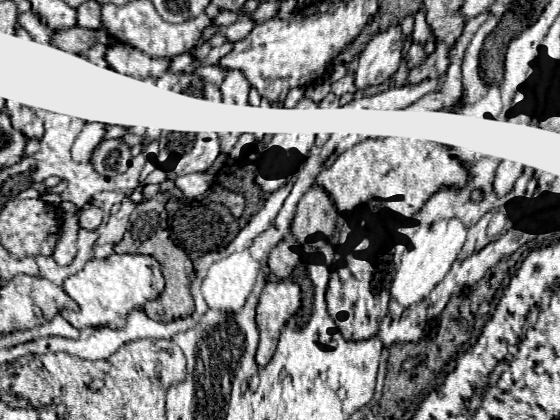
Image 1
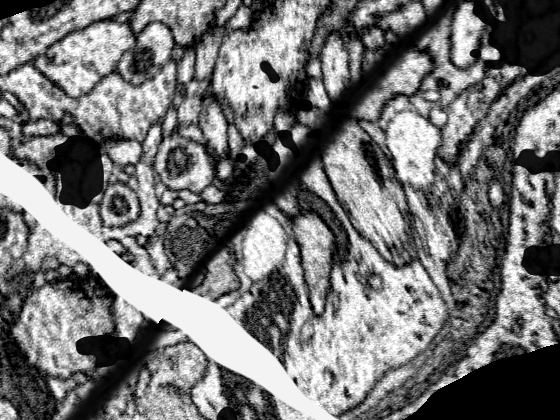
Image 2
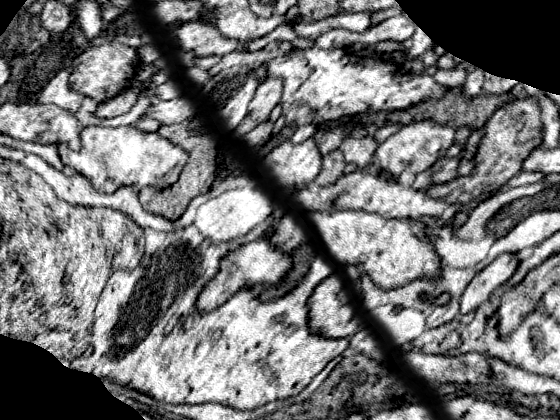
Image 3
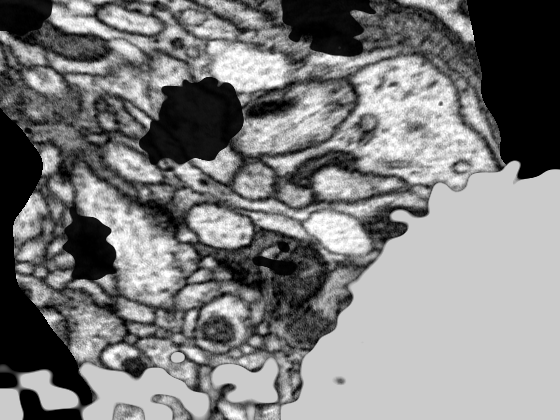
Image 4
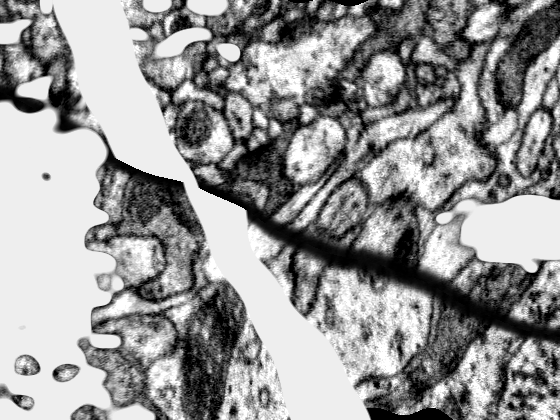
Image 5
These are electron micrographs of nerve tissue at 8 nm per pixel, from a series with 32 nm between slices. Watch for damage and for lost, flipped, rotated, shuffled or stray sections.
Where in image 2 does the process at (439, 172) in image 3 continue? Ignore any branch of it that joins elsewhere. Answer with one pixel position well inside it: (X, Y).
(373, 39)

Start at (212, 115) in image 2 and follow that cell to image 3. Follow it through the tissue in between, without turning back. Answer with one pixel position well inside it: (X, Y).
(267, 96)

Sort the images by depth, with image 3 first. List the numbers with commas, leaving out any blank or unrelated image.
3, 1, 5, 4, 2

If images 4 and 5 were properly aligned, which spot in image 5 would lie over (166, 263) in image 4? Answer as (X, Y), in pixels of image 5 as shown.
(276, 90)

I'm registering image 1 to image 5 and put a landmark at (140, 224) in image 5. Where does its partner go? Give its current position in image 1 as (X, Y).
(140, 244)

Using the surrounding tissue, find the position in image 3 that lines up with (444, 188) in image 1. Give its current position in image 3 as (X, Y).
(423, 282)

